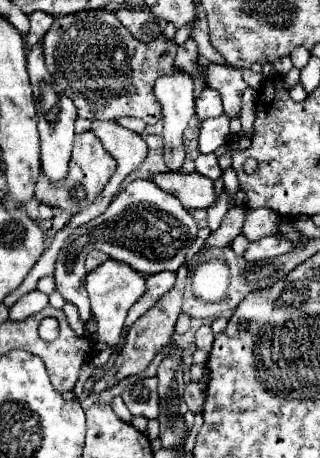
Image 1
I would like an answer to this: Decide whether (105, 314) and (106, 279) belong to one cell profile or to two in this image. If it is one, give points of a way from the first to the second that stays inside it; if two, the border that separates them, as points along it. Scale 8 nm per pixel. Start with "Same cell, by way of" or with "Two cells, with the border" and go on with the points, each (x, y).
Same cell, by way of (94, 295)

